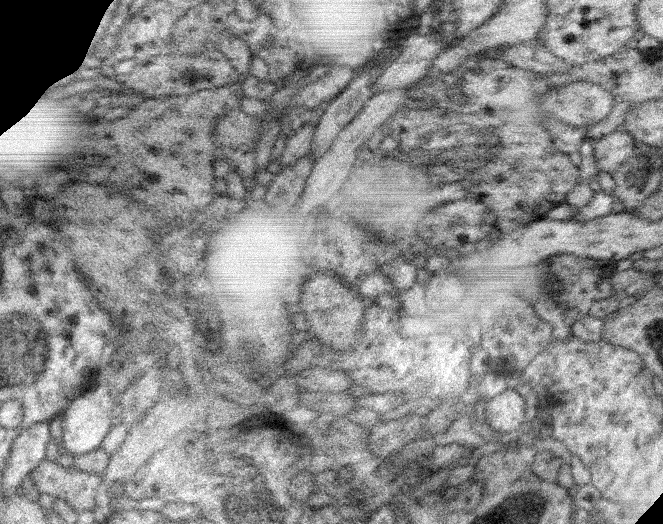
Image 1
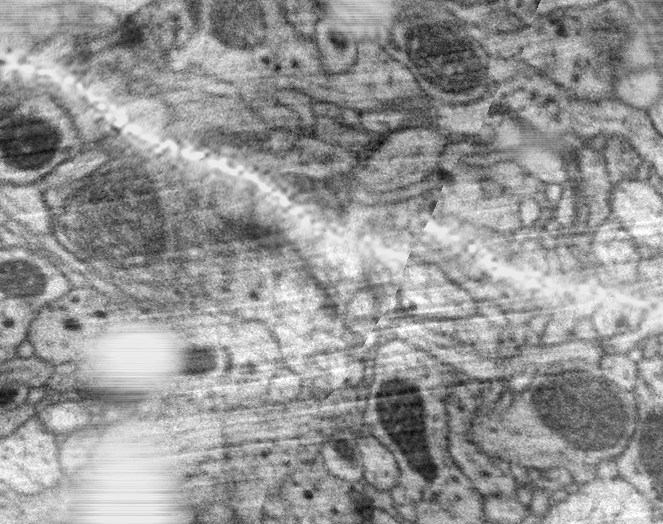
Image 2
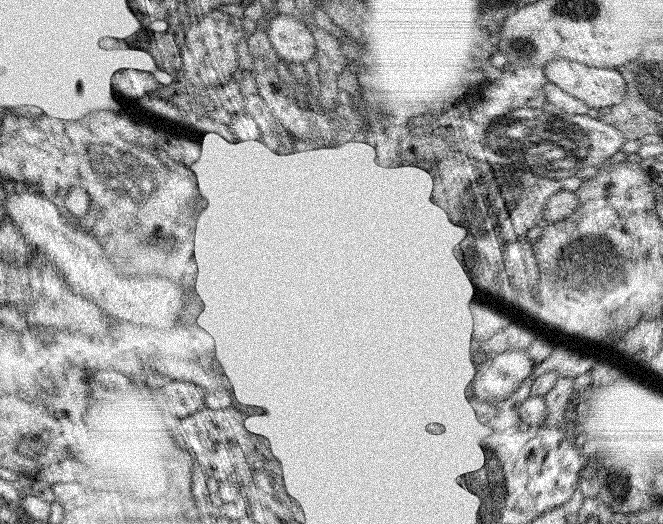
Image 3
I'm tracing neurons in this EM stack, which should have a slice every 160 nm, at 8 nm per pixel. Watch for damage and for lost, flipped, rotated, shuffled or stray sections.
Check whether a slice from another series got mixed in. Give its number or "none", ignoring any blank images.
none

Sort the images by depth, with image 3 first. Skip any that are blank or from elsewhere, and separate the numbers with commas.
3, 1, 2

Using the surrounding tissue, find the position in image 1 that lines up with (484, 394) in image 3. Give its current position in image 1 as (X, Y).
(86, 401)

